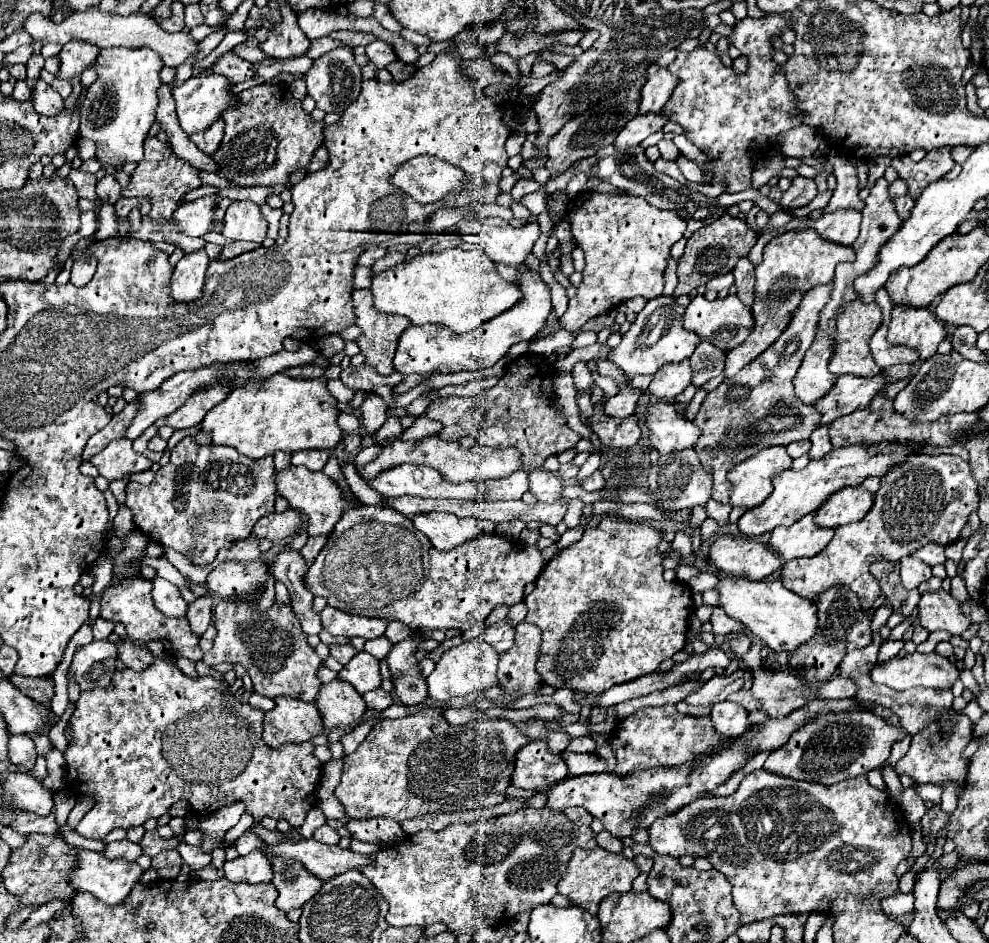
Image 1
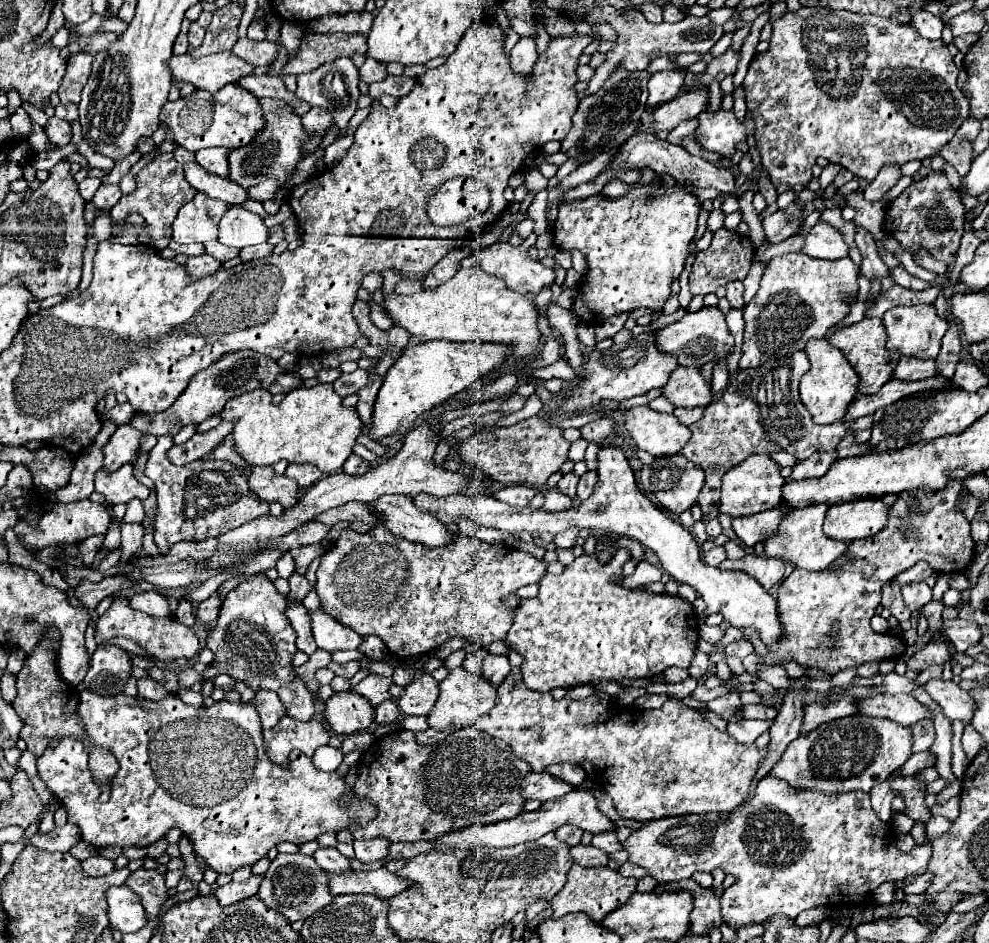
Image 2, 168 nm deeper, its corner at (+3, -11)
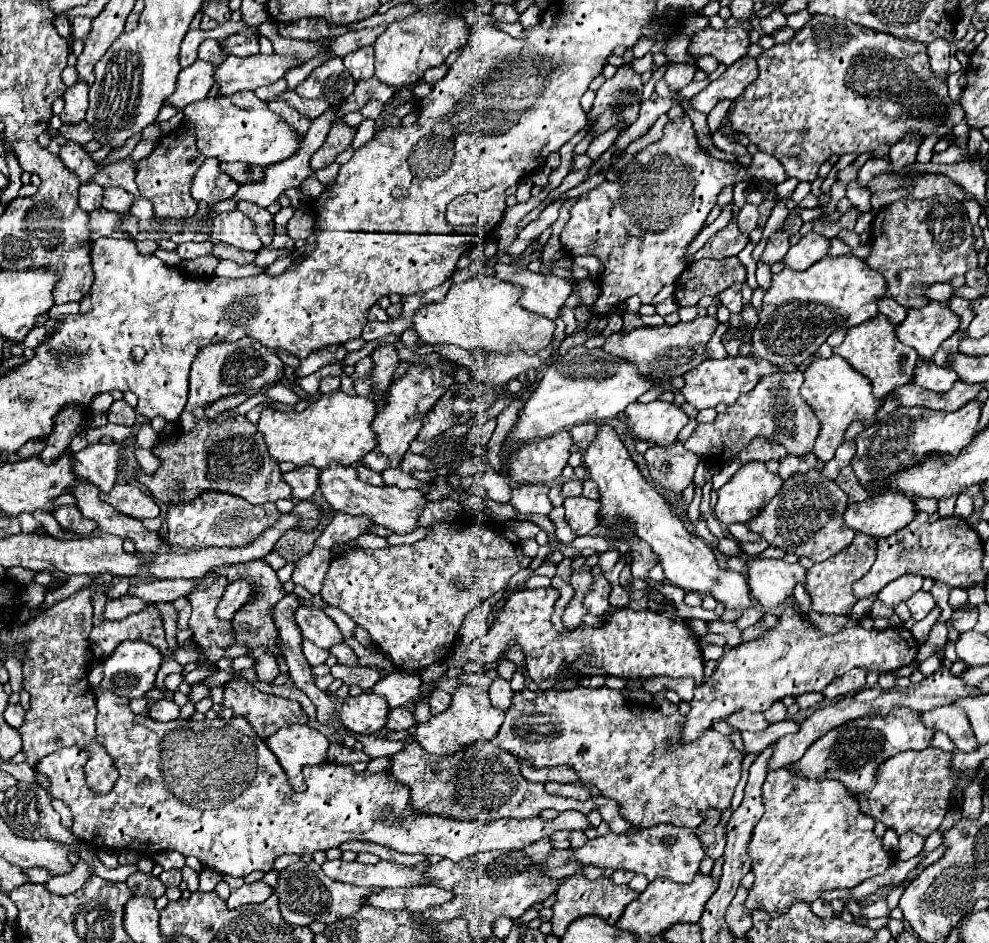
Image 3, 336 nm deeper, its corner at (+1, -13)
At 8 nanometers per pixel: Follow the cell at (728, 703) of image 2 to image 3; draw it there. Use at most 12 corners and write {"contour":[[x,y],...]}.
{"contour":[[731,713],[727,723],[737,731],[763,731],[763,713]]}

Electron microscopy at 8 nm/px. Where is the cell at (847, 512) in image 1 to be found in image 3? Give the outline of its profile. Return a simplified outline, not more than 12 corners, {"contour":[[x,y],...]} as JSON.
{"contour":[[883,491],[849,503],[855,533],[889,537],[911,523],[915,499]]}

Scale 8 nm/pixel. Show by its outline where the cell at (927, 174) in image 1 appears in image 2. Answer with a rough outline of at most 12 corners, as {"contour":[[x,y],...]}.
{"contour":[[945,173],[911,183],[883,231],[953,263],[965,207]]}

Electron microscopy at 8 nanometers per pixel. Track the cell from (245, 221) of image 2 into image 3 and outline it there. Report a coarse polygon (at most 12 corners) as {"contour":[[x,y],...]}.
{"contour":[[241,211],[213,219],[215,241],[239,249],[263,247],[253,221]]}

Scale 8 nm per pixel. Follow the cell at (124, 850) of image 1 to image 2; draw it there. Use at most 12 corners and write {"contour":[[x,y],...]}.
{"contour":[[103,855],[81,861],[81,871],[101,877],[113,871],[113,861]]}

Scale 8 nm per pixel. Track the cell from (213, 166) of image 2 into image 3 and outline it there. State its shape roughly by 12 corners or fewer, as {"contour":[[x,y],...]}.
{"contour":[[215,157],[197,169],[191,195],[217,203],[233,197],[239,185],[221,171]]}

